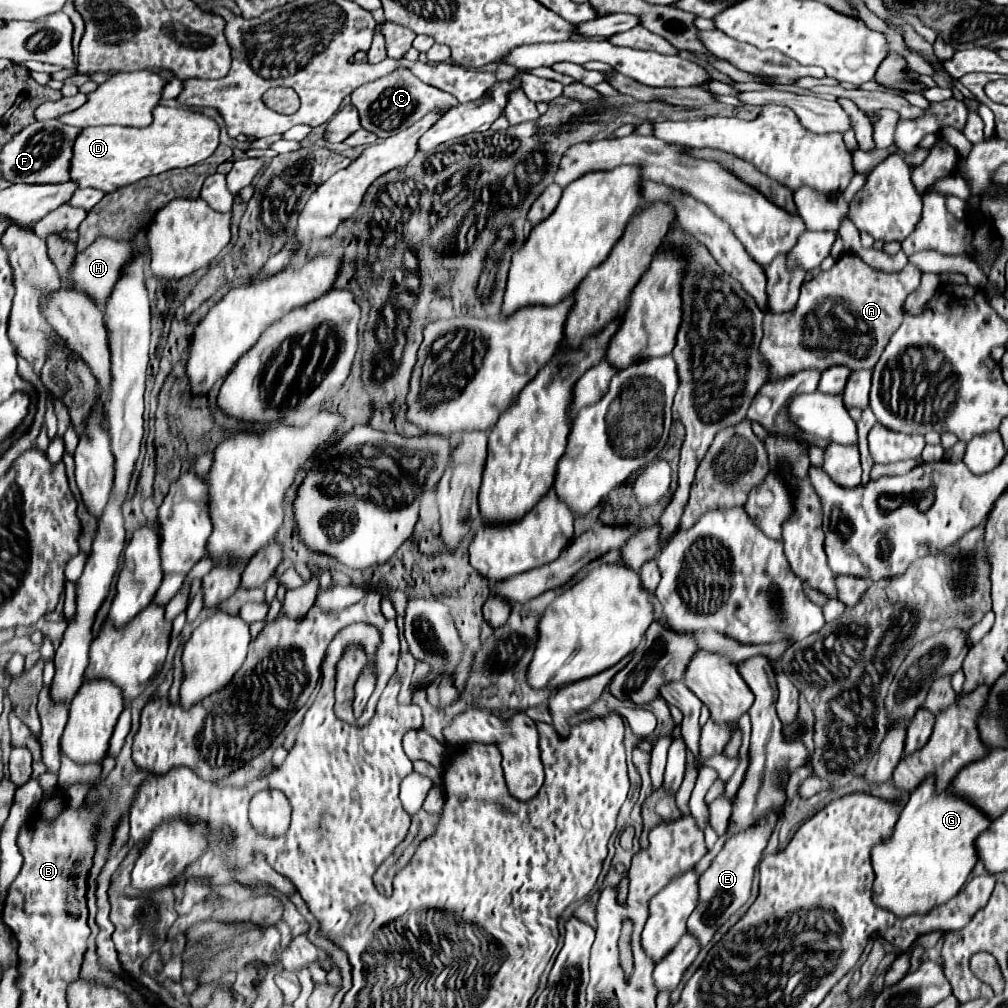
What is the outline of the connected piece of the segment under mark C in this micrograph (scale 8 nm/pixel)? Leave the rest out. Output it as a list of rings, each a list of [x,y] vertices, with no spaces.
[[[396,69],[394,73],[388,73],[376,81],[364,83],[356,87],[350,97],[352,97],[352,105],[360,113],[360,125],[366,131],[372,131],[380,139],[386,139],[398,131],[404,131],[406,127],[422,119],[426,111],[434,111],[434,109],[446,111],[458,105],[454,95],[422,83],[414,73],[410,73],[410,69]]]

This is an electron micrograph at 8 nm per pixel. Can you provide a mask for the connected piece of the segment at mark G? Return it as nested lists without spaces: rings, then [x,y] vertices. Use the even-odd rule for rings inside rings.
[[[930,775],[926,781],[922,781],[922,785],[920,785],[918,789],[914,789],[914,791],[910,793],[910,799],[908,799],[906,807],[902,809],[902,815],[900,815],[900,819],[898,819],[898,823],[896,823],[892,835],[890,835],[886,841],[874,845],[874,849],[872,849],[870,859],[872,859],[874,873],[876,873],[876,881],[874,881],[874,903],[876,903],[878,907],[886,909],[886,911],[892,911],[896,917],[908,917],[908,915],[924,915],[924,913],[928,913],[934,905],[942,905],[942,903],[950,901],[950,899],[962,889],[962,885],[966,883],[970,871],[974,869],[974,865],[976,865],[976,861],[978,861],[978,853],[976,853],[976,845],[974,845],[974,841],[978,839],[980,833],[984,833],[984,831],[990,827],[990,823],[992,823],[990,817],[988,817],[986,813],[982,813],[976,805],[966,803],[964,797],[958,797],[958,795],[954,795],[954,793],[950,793],[950,791],[942,791],[942,793],[938,793],[938,791],[936,791],[936,777]]]

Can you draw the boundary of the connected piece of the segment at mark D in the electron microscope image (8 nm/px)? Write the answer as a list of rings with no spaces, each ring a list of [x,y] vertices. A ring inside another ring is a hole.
[[[160,105],[154,109],[152,125],[148,125],[146,129],[132,129],[120,125],[84,129],[74,143],[70,177],[80,187],[94,187],[110,193],[144,177],[158,175],[168,169],[184,169],[208,159],[220,143],[218,135],[218,123],[202,115],[200,111],[170,109]]]

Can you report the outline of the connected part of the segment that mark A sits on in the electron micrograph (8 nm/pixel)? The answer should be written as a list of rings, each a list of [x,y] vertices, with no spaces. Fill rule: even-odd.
[[[846,251],[830,271],[822,271],[802,283],[794,311],[764,317],[760,357],[768,365],[768,381],[804,369],[824,371],[838,363],[852,371],[874,369],[886,343],[902,325],[902,305],[920,285],[920,277],[920,269],[912,263],[898,273],[884,273]]]

